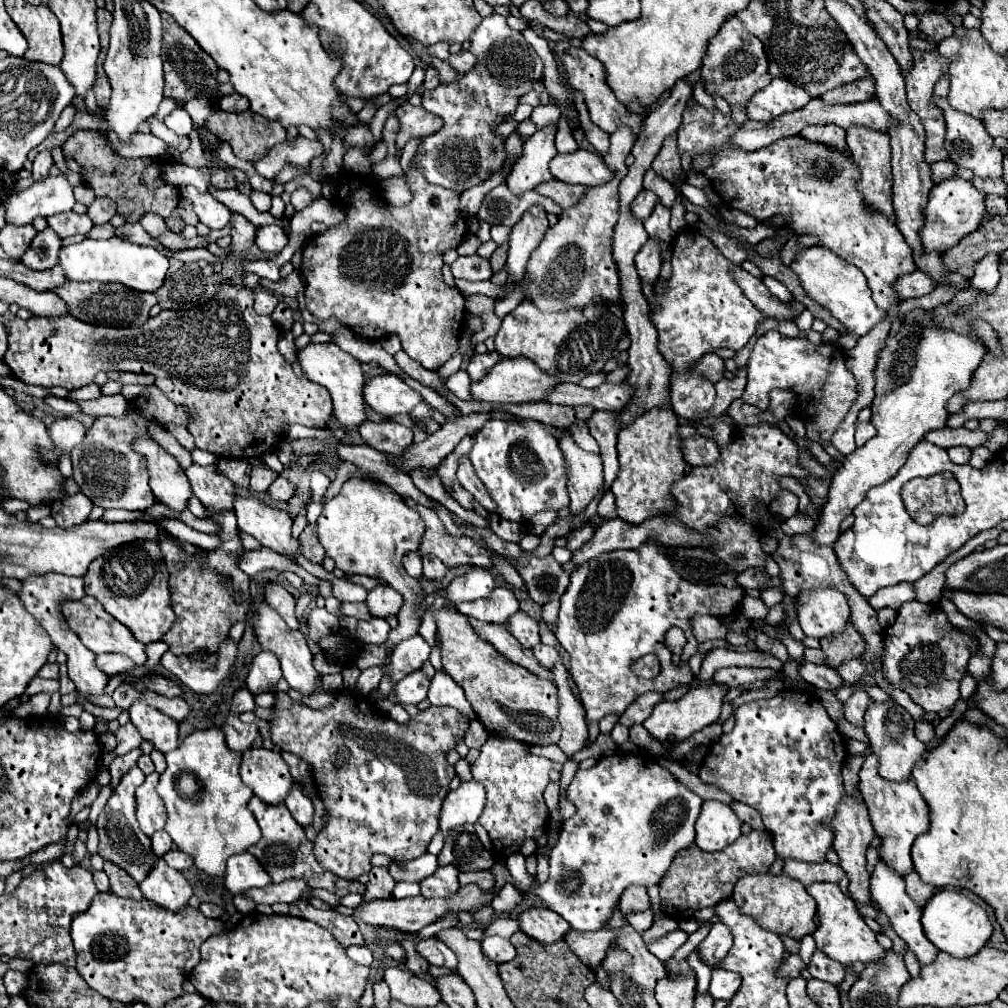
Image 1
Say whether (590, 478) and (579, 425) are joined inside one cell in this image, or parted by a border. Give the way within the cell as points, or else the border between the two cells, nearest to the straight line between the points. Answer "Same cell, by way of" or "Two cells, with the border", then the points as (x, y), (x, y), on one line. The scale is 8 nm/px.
Two cells, with the border (569, 430), (571, 436), (581, 449), (589, 451), (589, 453), (600, 454)

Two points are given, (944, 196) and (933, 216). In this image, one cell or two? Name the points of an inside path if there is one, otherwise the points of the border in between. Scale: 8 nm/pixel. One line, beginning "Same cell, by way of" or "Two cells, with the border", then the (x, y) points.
Same cell, by way of (933, 213)

